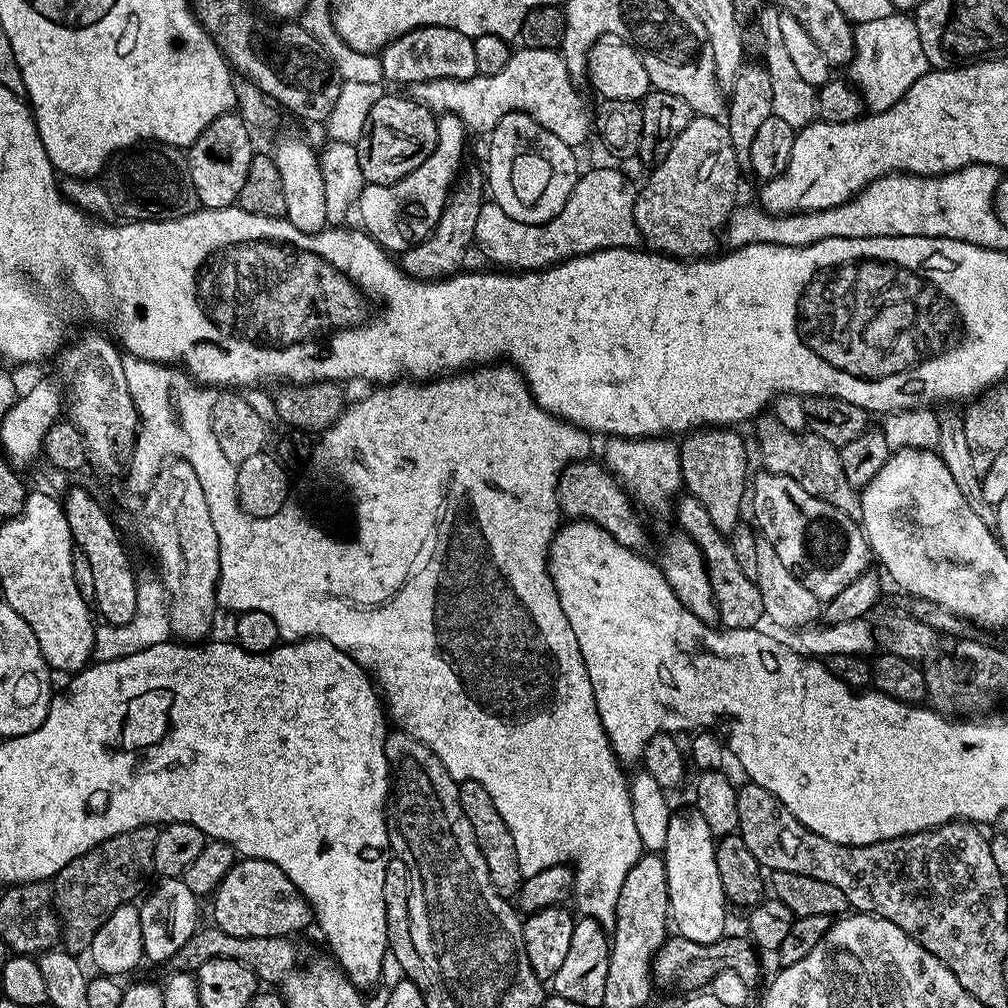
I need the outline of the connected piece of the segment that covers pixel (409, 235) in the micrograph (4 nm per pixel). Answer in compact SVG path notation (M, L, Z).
M438 127L436 151L411 176L393 184L365 184L358 201L363 231L381 248L403 253L405 248L419 244L440 221L450 199L450 185L454 177L448 172L448 132Z

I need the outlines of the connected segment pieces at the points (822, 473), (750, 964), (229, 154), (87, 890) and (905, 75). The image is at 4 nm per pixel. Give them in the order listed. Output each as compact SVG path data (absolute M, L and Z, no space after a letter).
M772 414L761 415L755 424L756 436L760 439L760 460L764 463L763 471L794 478L794 482L798 482L798 486L802 486L806 494L814 494L814 498L822 502L830 502L830 506L834 506L852 520L861 519L860 492L854 486L850 486L850 482L846 482L846 470L842 468L842 458L838 448L811 430L801 433L791 432Z
M672 934L656 951L652 962L652 978L657 985L664 988L681 988L684 994L692 994L704 990L711 985L712 979L719 972L733 972L746 982L749 990L756 988L760 980L760 958L757 947L747 935L732 936L725 934L716 942L692 942L679 934Z
M235 111L224 112L187 149L188 169L194 182L201 205L205 208L231 208L239 201L242 186L246 186L246 174L250 174L253 129L245 122L243 115Z
M143 824L114 838L106 838L98 846L86 850L86 854L70 861L54 877L50 887L56 915L60 918L60 944L63 951L87 953L102 922L106 922L106 918L110 918L118 906L133 903L137 899L135 896L139 897L145 891L144 883L148 876L153 875L156 834L157 829L153 825Z
M900 12L859 23L854 30L854 46L856 51L847 65L846 76L855 84L860 99L872 112L892 107L906 90L910 90L910 86L914 86L914 82L918 82L918 78L922 78L922 74L930 71L915 19Z

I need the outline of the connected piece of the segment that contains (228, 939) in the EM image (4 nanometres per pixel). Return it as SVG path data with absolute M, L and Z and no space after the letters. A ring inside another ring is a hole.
M215 926L197 927L196 933L177 950L166 962L169 973L190 972L196 973L205 962L211 962L213 958L230 958L234 962L242 962L242 966L252 969L257 981L268 986L276 986L285 978L297 971L296 948L293 941L286 936L263 936L262 938L238 938L234 934L226 934L226 930Z

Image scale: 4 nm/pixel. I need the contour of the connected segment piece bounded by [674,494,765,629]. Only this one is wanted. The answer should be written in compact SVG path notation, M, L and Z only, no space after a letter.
M684 494L675 501L674 513L676 520L684 535L700 547L704 556L704 563L708 566L708 577L714 590L716 599L716 615L719 623L725 629L729 628L755 628L765 619L764 607L762 606L762 594L754 580L746 578L738 561L734 556L734 550L729 544L729 537L710 522L710 514L706 514L706 506L698 502L698 498Z

